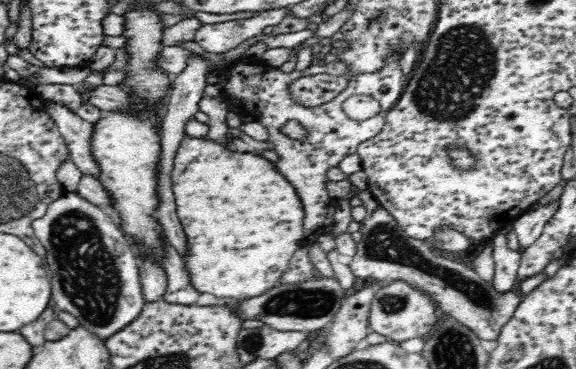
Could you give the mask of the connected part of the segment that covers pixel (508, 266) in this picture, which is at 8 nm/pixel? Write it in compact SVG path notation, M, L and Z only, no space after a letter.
M498 233L491 242L495 275L493 283L499 291L515 290L521 253L508 247L507 235Z

